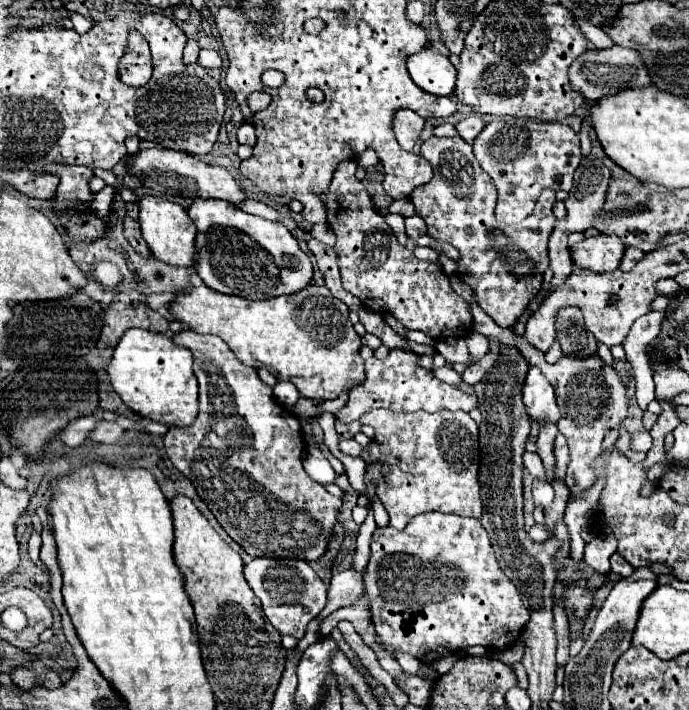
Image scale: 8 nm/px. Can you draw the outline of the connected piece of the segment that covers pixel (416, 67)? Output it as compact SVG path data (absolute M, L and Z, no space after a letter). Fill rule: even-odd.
M426 47L408 57L408 73L412 81L426 93L450 97L456 85L456 69L448 57Z

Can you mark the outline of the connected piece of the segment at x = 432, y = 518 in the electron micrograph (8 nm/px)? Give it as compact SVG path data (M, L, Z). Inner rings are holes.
M424 513L424 515L418 515L414 517L402 531L394 529L394 527L382 527L382 529L376 529L374 535L372 535L372 555L370 555L370 563L368 563L368 569L364 573L364 587L366 587L366 595L370 599L370 609L372 609L372 623L376 627L376 633L378 637L382 639L382 643L386 645L386 649L394 655L396 651L404 651L404 653L410 653L412 657L420 659L422 663L432 663L434 659L442 657L442 655L448 655L448 653L454 653L454 651L460 651L460 649L466 649L466 647L472 647L472 645L482 645L482 647L492 647L492 649L506 649L510 645L514 645L518 641L518 635L522 631L522 625L526 625L528 621L528 609L522 605L522 599L520 599L520 593L516 589L516 585L512 581L508 581L508 577L502 573L496 557L494 557L494 549L492 549L492 543L488 539L488 533L486 529L480 525L480 521L476 519L470 519L470 517L460 517L460 515L444 515L444 513ZM430 569L430 583L428 587L424 587L424 579L418 581L418 573L420 571L426 571Z

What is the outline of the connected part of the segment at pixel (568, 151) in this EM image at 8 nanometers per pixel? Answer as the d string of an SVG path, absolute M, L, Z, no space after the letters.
M502 117L490 121L474 139L474 157L492 177L498 191L496 217L502 223L518 223L526 219L544 189L570 191L574 171L580 165L580 139L572 127L564 123L544 123L534 119Z

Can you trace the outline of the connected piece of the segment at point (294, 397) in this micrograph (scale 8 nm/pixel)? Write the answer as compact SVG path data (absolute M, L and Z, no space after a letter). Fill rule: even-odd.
M276 383L276 387L274 387L274 397L276 397L276 401L278 401L282 407L290 409L290 407L294 407L296 401L300 399L300 393L298 393L298 389L296 389L294 385L290 385L290 383Z

